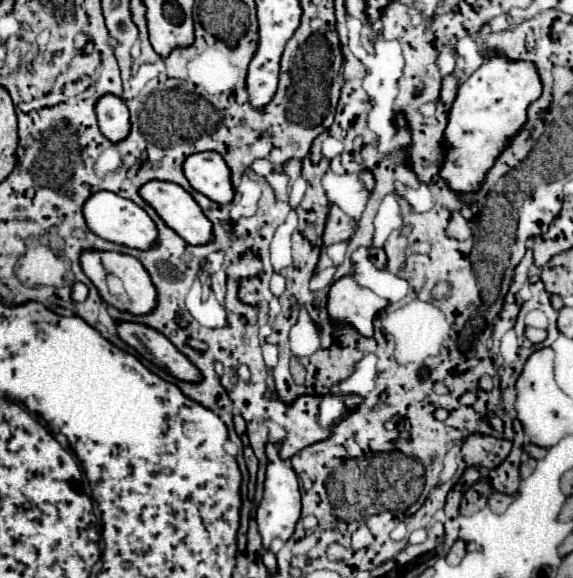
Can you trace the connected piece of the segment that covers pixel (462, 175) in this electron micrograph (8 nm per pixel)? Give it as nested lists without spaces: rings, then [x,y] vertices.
[[[490,57],[458,89],[458,97],[448,115],[446,165],[440,175],[454,191],[478,191],[486,171],[506,147],[506,141],[526,123],[526,109],[542,93],[542,83],[534,65]]]

